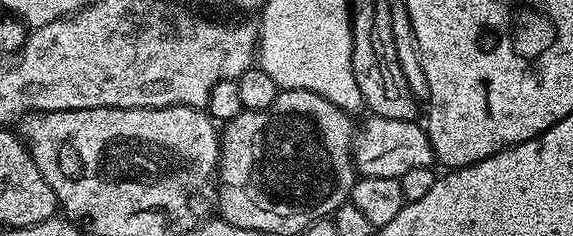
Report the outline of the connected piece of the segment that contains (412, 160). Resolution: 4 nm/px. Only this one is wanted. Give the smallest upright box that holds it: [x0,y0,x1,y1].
[354,114,434,179]

